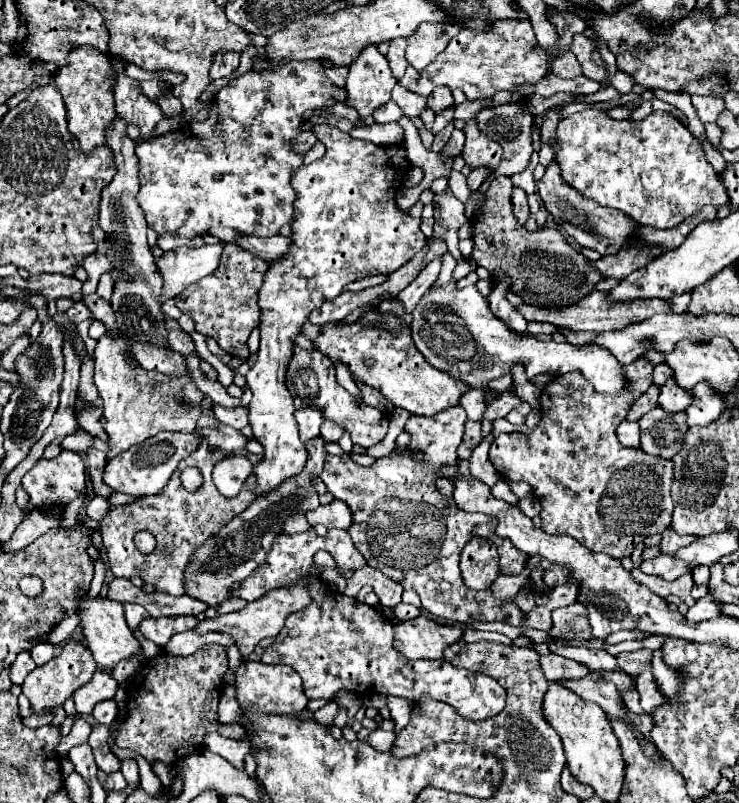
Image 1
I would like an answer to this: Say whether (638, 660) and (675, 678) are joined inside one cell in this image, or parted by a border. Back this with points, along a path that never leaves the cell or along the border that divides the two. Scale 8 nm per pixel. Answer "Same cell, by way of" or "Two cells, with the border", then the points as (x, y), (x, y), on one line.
Two cells, with the border (653, 652), (653, 675), (657, 687), (659, 688), (659, 691), (665, 697)

